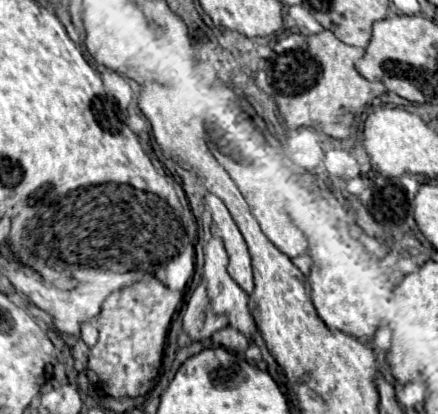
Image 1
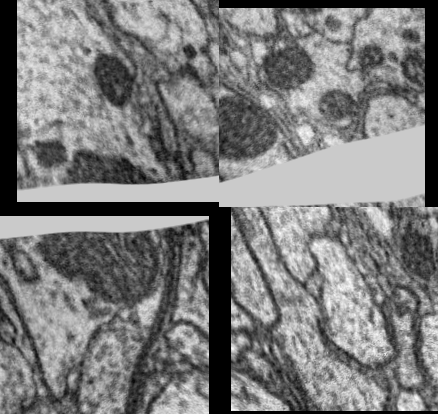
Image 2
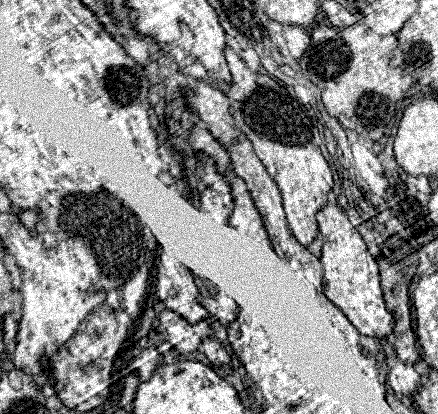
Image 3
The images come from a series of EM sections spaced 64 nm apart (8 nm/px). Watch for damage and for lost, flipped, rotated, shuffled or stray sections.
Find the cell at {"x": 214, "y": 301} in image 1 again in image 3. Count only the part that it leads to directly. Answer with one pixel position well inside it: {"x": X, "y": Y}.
{"x": 175, "y": 289}

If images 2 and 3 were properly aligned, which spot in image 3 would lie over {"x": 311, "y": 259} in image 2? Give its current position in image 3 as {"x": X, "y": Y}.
{"x": 315, "y": 223}

